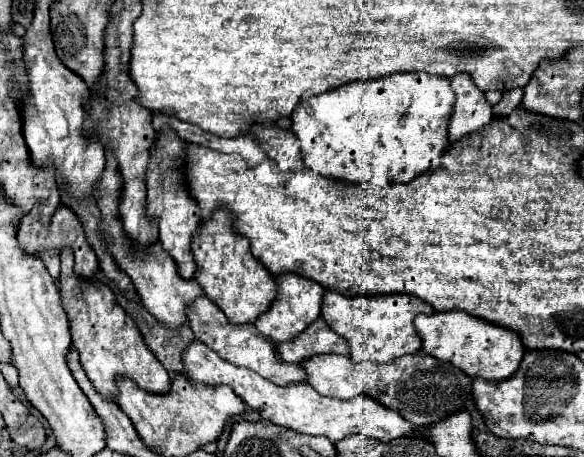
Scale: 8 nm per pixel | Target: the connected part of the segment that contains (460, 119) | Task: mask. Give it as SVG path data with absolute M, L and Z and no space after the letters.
M457 74L451 78L455 92L455 110L451 116L451 140L457 142L463 136L477 132L493 118L493 108L485 100L485 94L475 86L469 74Z

